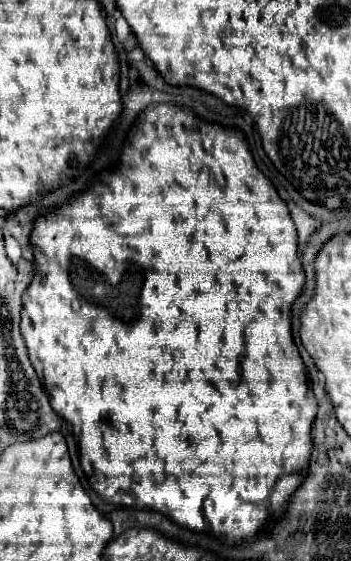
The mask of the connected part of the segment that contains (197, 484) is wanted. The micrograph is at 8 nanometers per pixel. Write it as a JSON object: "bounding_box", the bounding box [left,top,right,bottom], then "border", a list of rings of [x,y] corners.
{"bounding_box":[21,104,317,542],"border":[[[151,104],[139,118],[139,128],[133,130],[129,142],[123,148],[121,154],[121,164],[117,174],[105,174],[103,176],[103,184],[105,186],[97,186],[91,188],[89,192],[83,192],[79,196],[75,196],[69,204],[59,206],[55,212],[51,212],[47,216],[49,226],[51,226],[51,234],[47,234],[47,242],[33,242],[35,248],[35,278],[29,284],[25,296],[23,296],[23,312],[21,312],[21,336],[27,342],[29,348],[29,360],[33,364],[33,368],[37,370],[37,376],[41,378],[47,394],[49,394],[49,402],[51,408],[55,408],[55,412],[65,418],[71,426],[73,426],[73,434],[79,440],[79,460],[81,460],[81,468],[85,470],[85,476],[89,480],[89,486],[103,496],[105,500],[117,496],[117,498],[135,498],[137,504],[143,504],[143,508],[153,508],[163,512],[169,520],[173,520],[175,524],[195,530],[195,532],[205,532],[205,534],[213,534],[223,542],[239,542],[239,540],[253,540],[259,536],[267,536],[275,527],[277,522],[283,516],[283,510],[287,508],[287,504],[291,502],[295,490],[301,486],[303,478],[307,476],[309,470],[309,460],[311,460],[311,452],[313,452],[313,440],[311,440],[311,428],[315,422],[315,414],[317,414],[317,400],[309,398],[311,396],[311,386],[309,386],[309,378],[307,378],[307,370],[305,364],[299,356],[297,346],[293,344],[293,336],[291,336],[291,306],[293,302],[301,296],[301,290],[305,286],[305,270],[301,268],[301,260],[297,256],[297,230],[295,224],[289,216],[287,204],[279,198],[277,190],[273,188],[273,184],[261,174],[261,170],[257,168],[257,164],[253,162],[253,156],[249,152],[249,146],[243,138],[241,132],[237,130],[225,130],[217,124],[205,124],[199,122],[189,110],[175,106],[175,104]]]}

